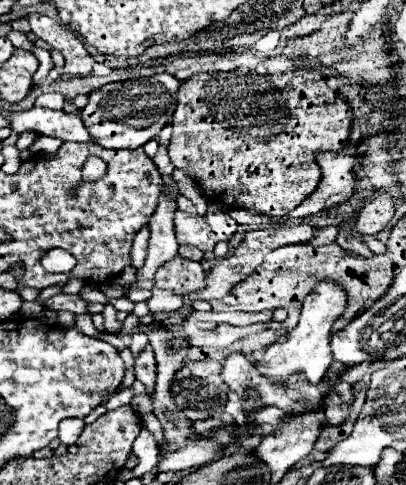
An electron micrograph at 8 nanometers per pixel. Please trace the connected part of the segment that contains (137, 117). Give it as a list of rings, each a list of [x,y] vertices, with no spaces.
[[[154,74],[152,78],[136,78],[126,82],[110,82],[88,96],[88,104],[82,110],[82,122],[88,128],[90,134],[94,134],[94,140],[102,148],[128,148],[134,150],[138,146],[144,146],[148,140],[152,140],[170,120],[176,110],[176,94],[180,88],[180,80],[170,74]]]

